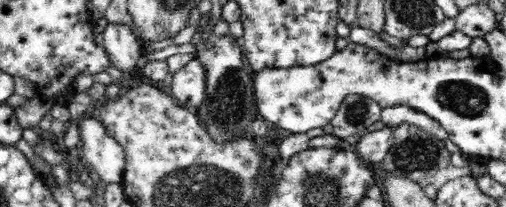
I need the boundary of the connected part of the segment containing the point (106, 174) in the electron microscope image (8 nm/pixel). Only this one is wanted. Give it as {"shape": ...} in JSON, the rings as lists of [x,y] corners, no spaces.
{"shape":[[[94,116],[81,119],[78,130],[83,156],[93,169],[93,176],[107,184],[121,184],[125,170],[125,153],[121,145]]]}

